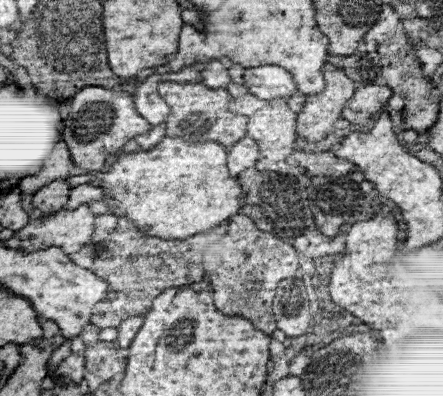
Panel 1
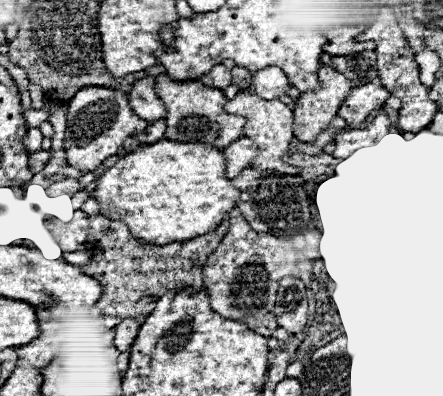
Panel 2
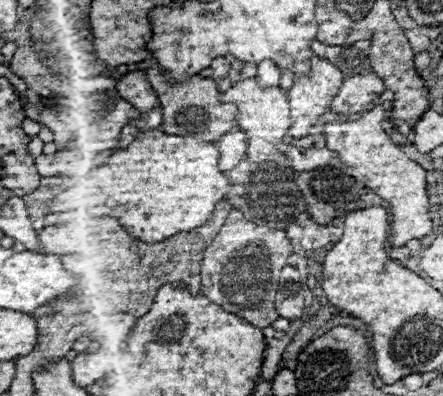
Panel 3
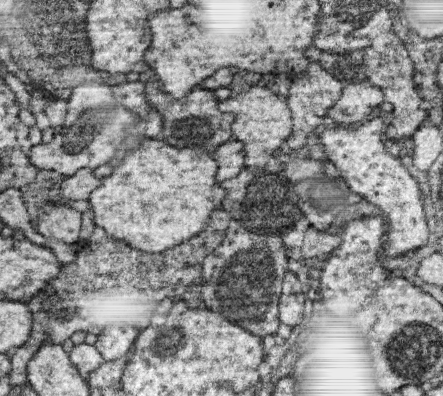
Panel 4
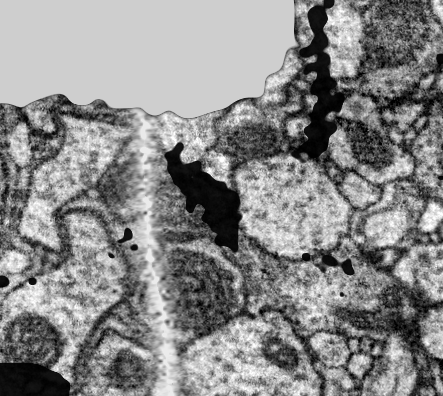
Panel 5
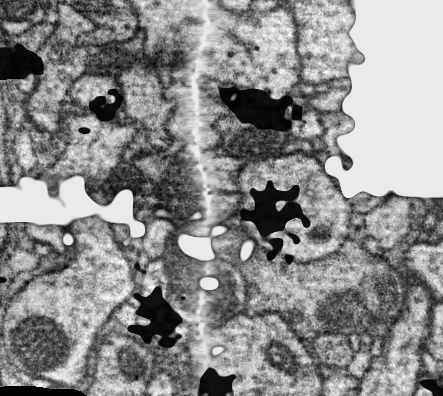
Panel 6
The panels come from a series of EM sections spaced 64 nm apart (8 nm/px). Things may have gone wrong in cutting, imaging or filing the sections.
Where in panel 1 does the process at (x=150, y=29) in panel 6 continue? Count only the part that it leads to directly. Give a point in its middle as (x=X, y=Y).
(x=269, y=18)

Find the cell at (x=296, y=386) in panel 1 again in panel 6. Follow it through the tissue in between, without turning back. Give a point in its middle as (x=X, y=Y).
(x=161, y=388)

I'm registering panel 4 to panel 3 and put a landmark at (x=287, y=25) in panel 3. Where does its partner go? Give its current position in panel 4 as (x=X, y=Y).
(x=289, y=34)

